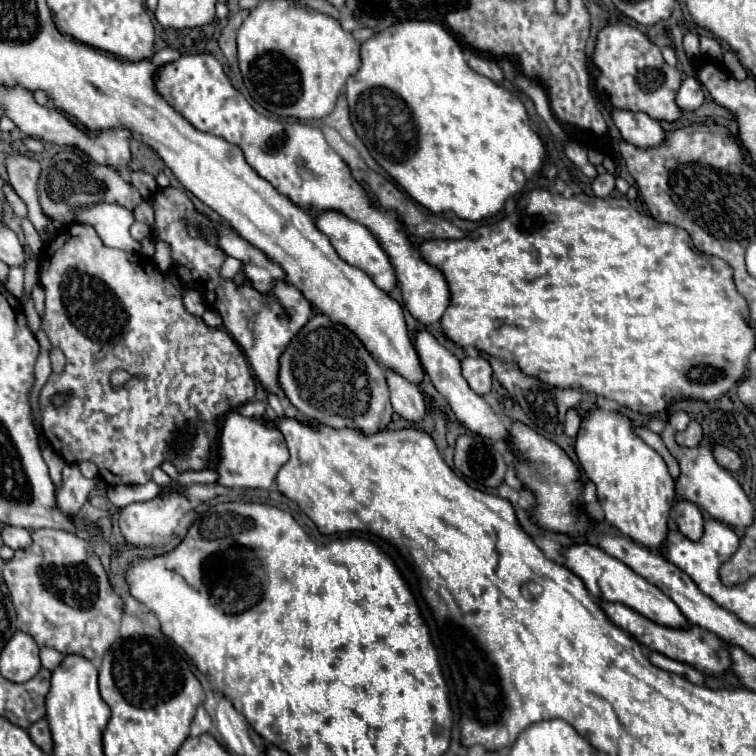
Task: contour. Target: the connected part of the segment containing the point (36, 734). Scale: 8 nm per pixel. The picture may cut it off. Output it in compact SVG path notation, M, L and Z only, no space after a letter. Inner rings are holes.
M45 718L37 720L37 724L33 724L27 732L29 732L31 740L33 740L45 754L51 752L53 742L51 742L51 732L49 732L49 726L47 726L47 720L45 720Z

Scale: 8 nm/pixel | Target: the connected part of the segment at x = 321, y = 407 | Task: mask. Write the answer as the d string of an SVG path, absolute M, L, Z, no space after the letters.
M315 314L289 342L279 358L277 380L303 416L333 428L347 426L373 434L385 428L393 416L383 368L349 328L325 314Z

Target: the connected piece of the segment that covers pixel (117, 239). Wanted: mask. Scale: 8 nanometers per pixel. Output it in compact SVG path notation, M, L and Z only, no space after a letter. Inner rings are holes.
M95 204L93 216L89 214L87 220L99 226L99 234L103 236L103 242L113 248L125 248L131 252L139 250L139 242L129 236L129 226L133 224L135 216L133 210L121 208L119 204Z

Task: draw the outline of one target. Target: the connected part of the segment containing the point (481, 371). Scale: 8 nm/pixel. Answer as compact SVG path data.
M465 358L461 362L463 366L463 378L467 380L469 388L483 396L483 394L489 394L491 390L491 366L485 358Z

